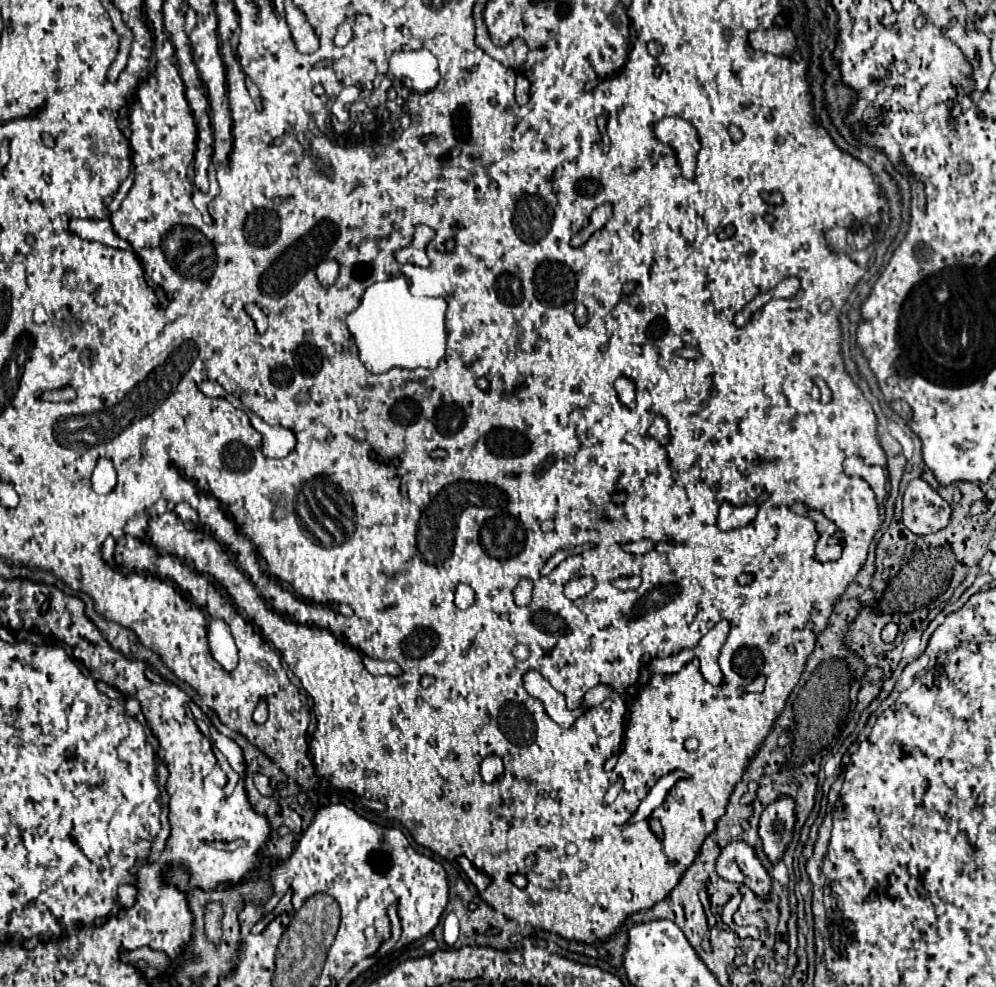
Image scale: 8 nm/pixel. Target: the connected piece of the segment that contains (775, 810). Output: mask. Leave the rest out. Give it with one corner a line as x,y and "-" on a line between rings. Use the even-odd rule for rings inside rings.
780,798
774,804
766,806
760,816
760,838
766,856
776,864
780,862
788,842
792,840
794,828
794,800

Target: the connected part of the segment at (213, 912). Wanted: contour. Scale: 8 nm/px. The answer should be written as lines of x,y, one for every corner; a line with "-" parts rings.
208,904
208,910
206,910
206,934
208,934
208,938
210,938
212,942
216,942
216,944
218,944
220,934
222,934
220,916
222,916
220,904

